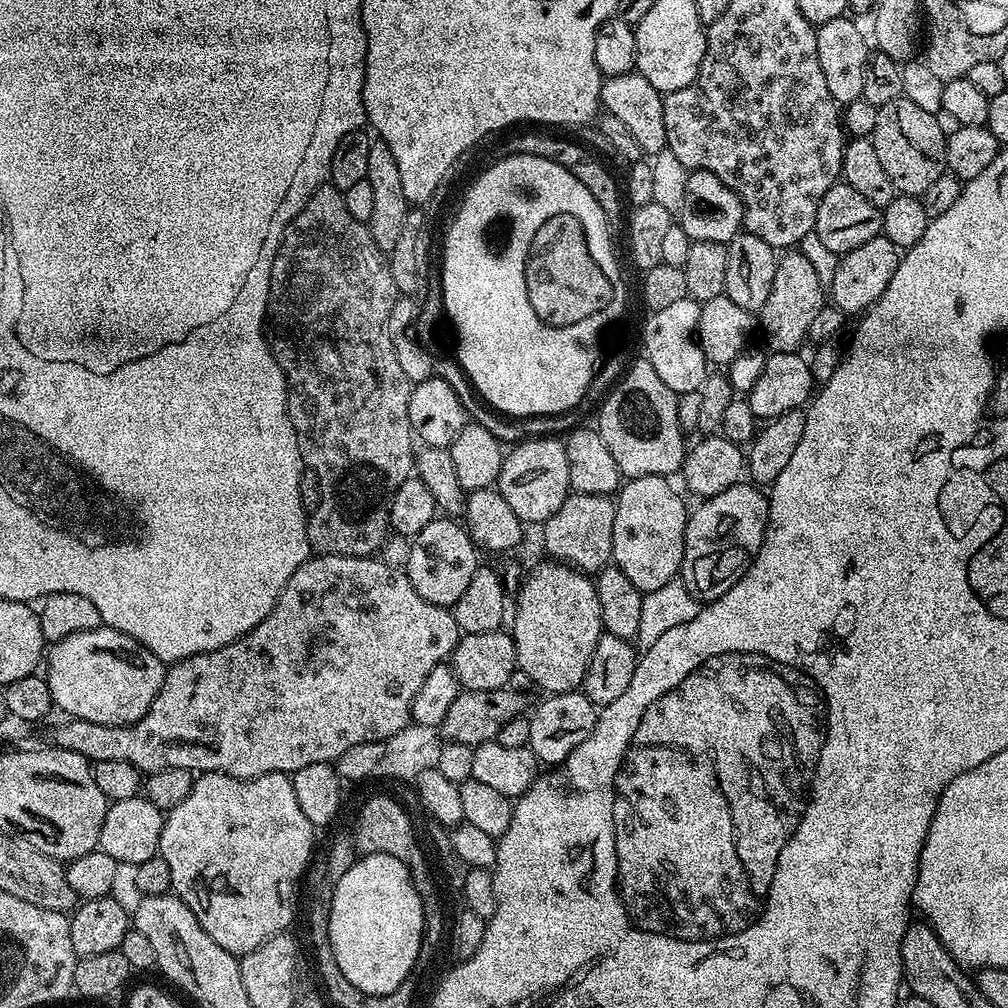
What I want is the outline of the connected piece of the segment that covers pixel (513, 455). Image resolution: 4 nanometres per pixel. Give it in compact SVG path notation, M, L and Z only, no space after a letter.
M537 438L523 441L505 455L504 465L495 487L506 498L510 510L518 514L525 525L543 525L545 520L566 502L570 494L570 466L566 462L564 440L560 438Z

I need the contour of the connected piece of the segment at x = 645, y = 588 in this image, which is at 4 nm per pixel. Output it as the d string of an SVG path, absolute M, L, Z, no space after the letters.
M634 476L615 497L611 563L620 568L642 593L653 592L677 579L684 557L684 535L690 508L672 489L672 482L662 476Z

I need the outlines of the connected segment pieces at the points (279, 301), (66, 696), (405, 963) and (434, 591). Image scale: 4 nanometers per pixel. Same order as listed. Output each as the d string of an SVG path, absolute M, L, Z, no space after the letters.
M330 183L323 184L306 202L306 206L296 215L284 231L278 250L274 254L274 262L270 266L270 290L268 291L267 323L270 325L270 347L276 354L276 361L288 380L288 413L294 426L294 434L298 438L300 453L304 459L305 468L318 474L320 483L320 504L311 509L308 517L308 546L313 553L326 556L372 556L384 544L384 539L390 533L388 518L389 504L402 482L410 479L414 472L414 437L410 426L410 394L413 384L406 378L402 365L398 362L396 343L388 332L390 314L394 310L394 302L398 298L392 272L388 268L385 253L374 242L367 223L356 220L346 210L344 194L332 187Z
M101 626L94 630L82 630L78 634L70 634L70 638L62 638L51 645L46 652L46 679L50 686L52 703L65 713L65 717L86 722L98 722L102 726L126 726L136 724L146 710L150 710L150 702L162 690L166 665L159 660L142 642L130 638L130 634L122 634L122 630L114 630Z
M390 854L361 855L336 884L329 910L329 942L338 969L366 995L390 995L413 975L424 936L424 903L414 886L408 867Z
M437 518L431 520L417 536L411 537L410 544L412 549L408 552L406 571L414 590L418 590L426 602L451 609L458 598L462 598L462 593L466 591L478 567L478 549L467 527L452 518Z

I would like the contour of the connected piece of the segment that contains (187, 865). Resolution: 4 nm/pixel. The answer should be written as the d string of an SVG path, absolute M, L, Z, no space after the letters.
M202 772L192 781L192 792L178 802L178 806L167 809L164 825L162 826L162 838L160 839L159 855L170 866L170 878L172 879L172 892L179 896L190 910L198 918L202 930L222 946L232 956L237 958L245 956L250 950L262 946L266 938L279 936L279 928L288 924L288 916L292 916L292 887L296 885L296 876L300 876L300 868L304 868L304 856L308 856L308 822L306 814L302 814L302 806L298 806L298 798L294 798L294 786L292 778L286 772L271 772L255 776L249 780L239 780L230 774L221 772Z

